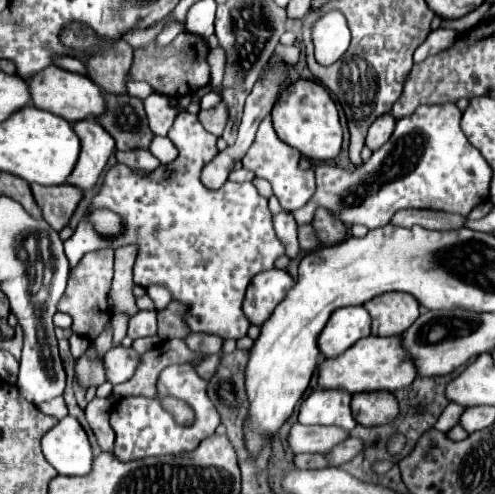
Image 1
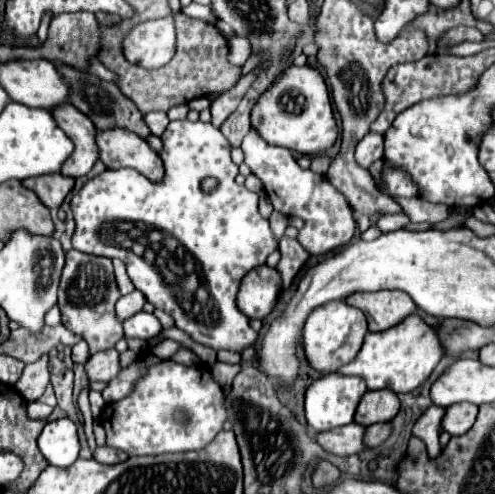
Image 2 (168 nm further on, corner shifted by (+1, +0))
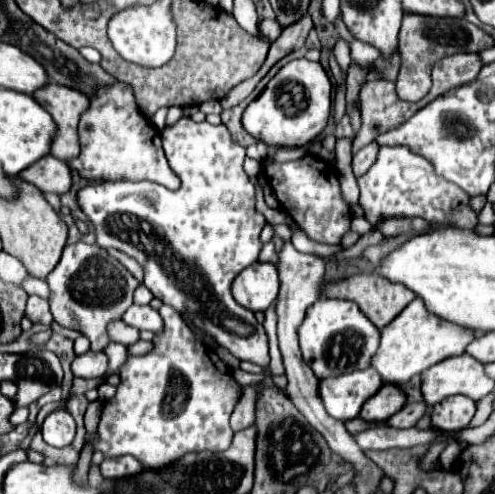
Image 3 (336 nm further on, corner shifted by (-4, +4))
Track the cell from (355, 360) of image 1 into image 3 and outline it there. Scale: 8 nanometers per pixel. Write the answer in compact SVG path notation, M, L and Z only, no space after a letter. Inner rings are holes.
M414 298L400 316L394 318L382 332L380 332L380 348L372 358L372 368L380 374L384 384L404 384L410 382L414 376L422 374L426 368L434 366L440 360L450 356L460 356L466 352L466 346L474 340L472 332L460 328L448 320L438 318L436 314L428 312L422 298Z

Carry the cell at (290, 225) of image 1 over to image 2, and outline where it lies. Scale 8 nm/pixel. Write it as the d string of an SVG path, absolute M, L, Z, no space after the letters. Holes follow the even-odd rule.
M283 236L279 240L279 250L281 250L281 260L275 268L281 274L283 290L287 290L291 286L291 282L295 280L295 276L299 274L299 270L309 260L309 254L305 252L305 248L297 240L287 238L287 236Z

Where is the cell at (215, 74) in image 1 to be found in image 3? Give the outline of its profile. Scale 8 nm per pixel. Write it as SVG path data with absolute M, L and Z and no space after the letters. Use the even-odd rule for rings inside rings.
M262 20L260 26L258 26L258 30L262 34L266 34L268 38L272 38L272 40L276 40L280 36L280 24L274 22L274 20Z

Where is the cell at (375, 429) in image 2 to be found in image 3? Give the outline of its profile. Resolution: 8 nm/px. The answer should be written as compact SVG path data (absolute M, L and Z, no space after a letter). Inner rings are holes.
M414 402L414 404L406 404L398 414L388 418L388 426L392 428L412 428L422 414L426 412L426 402Z

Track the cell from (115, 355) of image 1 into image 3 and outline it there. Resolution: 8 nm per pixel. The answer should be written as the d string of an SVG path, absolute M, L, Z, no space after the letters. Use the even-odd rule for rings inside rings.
M86 352L82 356L76 356L72 362L74 376L80 378L98 378L104 376L108 370L108 356L104 352Z

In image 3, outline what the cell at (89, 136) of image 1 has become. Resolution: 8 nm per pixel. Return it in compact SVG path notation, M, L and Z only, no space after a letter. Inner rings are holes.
M56 84L40 88L34 98L50 112L58 126L52 156L62 162L74 160L74 156L80 154L78 122L82 112L90 108L90 98L86 98L86 94L78 94L78 90L70 90L66 86Z

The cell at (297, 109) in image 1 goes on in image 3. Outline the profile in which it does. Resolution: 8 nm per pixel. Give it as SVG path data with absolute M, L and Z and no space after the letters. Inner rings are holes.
M306 58L292 60L278 70L268 82L266 90L248 104L242 116L242 124L254 138L274 146L306 146L316 140L332 112L332 84L320 62Z

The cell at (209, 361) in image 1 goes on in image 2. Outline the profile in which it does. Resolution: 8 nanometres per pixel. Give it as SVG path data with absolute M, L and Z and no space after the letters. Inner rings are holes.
M215 362L213 366L211 366L211 370L213 370L213 374L215 374L215 378L217 380L223 380L223 382L227 382L227 380L233 380L235 376L237 376L237 372L241 370L241 364L223 364L223 362Z

